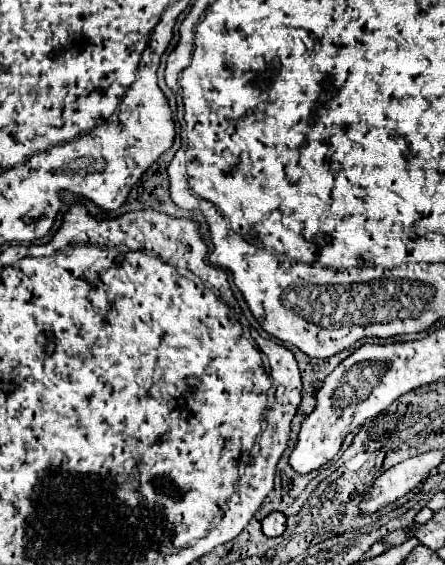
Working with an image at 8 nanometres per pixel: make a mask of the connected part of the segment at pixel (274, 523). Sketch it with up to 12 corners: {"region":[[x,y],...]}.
{"region":[[273,512],[263,524],[265,536],[281,536],[285,516]]}

